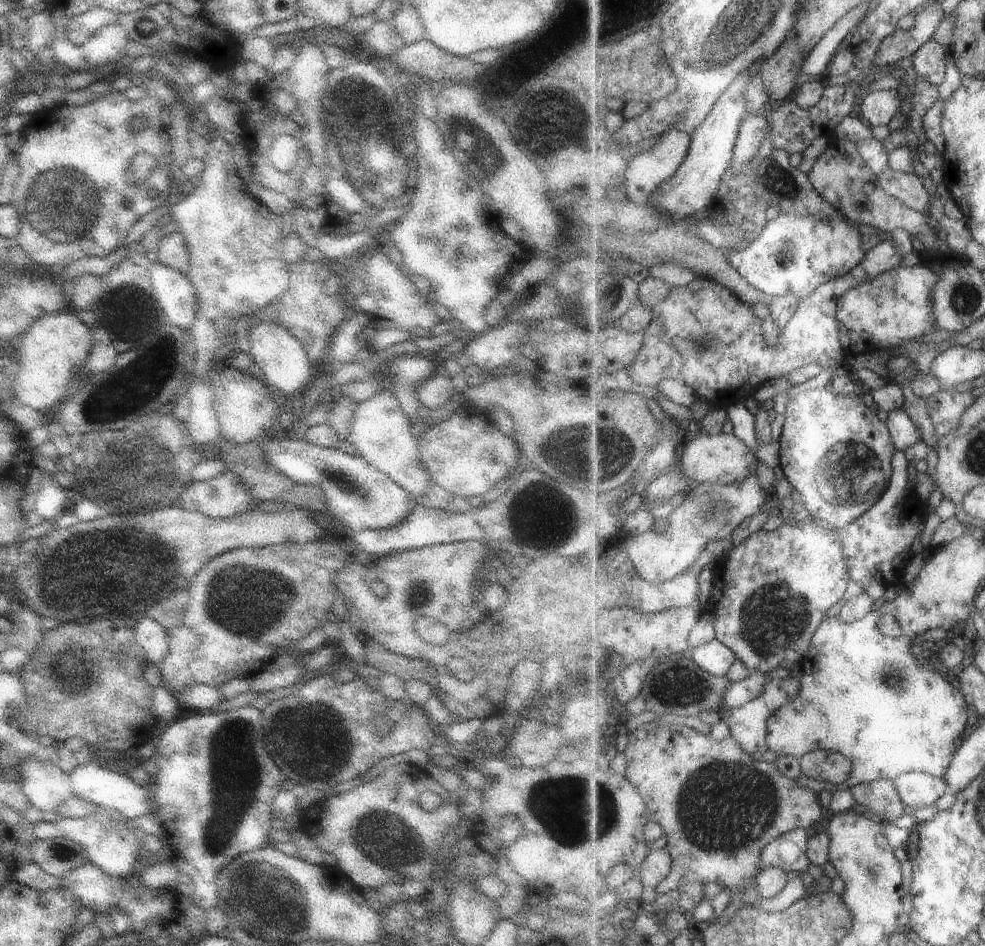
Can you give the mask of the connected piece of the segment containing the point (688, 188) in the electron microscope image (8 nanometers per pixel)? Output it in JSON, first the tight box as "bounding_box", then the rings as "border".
{"bounding_box":[652,71,755,215],"border":[[[755,71],[742,74],[724,92],[724,96],[714,106],[712,114],[706,118],[704,124],[700,124],[700,128],[693,134],[691,154],[688,156],[687,162],[684,162],[672,181],[669,181],[659,191],[659,194],[656,194],[652,203],[673,213],[696,215],[703,213],[714,202],[714,198],[718,196],[718,192],[722,188],[722,179],[733,166],[738,134],[742,128],[742,122],[748,116],[744,90],[750,84],[754,74]]]}

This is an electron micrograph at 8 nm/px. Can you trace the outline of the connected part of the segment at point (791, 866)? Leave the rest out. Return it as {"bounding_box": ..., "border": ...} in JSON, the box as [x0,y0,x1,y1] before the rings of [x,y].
{"bounding_box":[761,829,813,876],"border":[[[798,829],[772,842],[762,854],[761,872],[773,865],[784,868],[788,873],[796,871],[800,876],[809,872],[810,865],[813,864],[808,857],[812,835],[806,829]]]}

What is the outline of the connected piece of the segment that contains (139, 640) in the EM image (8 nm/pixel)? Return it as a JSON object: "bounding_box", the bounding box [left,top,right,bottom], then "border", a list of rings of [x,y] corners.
{"bounding_box":[135,616,168,665],"border":[[[144,616],[138,620],[135,642],[144,648],[148,660],[154,664],[160,665],[168,655],[168,631],[155,619]]]}

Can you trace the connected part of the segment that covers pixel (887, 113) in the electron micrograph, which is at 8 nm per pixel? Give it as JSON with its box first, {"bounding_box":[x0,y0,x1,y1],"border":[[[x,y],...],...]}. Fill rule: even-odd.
{"bounding_box":[858,90,901,127],"border":[[[882,90],[864,94],[858,114],[872,127],[888,125],[901,112],[900,96],[897,90]]]}

